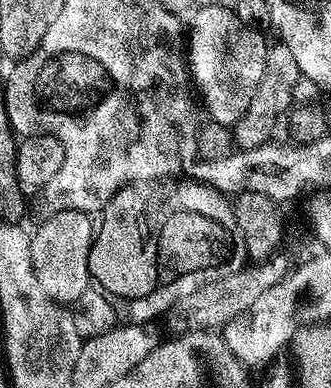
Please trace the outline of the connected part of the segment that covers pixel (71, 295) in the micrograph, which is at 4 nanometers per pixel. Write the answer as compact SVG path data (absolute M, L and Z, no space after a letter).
M77 211L53 213L46 219L48 221L39 230L34 230L31 239L32 270L41 291L45 291L49 299L70 306L88 289L91 281L89 251L93 240L93 221L88 214Z

